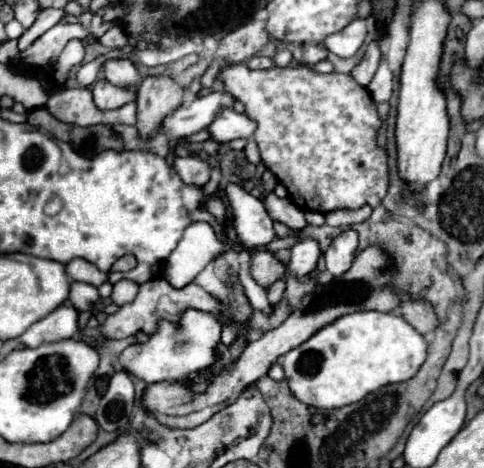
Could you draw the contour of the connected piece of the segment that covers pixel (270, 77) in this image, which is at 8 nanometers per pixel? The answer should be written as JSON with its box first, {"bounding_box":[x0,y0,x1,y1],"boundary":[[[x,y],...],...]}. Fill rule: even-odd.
{"bounding_box":[218,64,390,212],"boundary":[[[246,64],[226,66],[218,74],[226,92],[240,100],[246,116],[256,122],[254,140],[258,144],[264,166],[286,186],[290,200],[302,210],[334,212],[358,210],[362,206],[380,206],[390,186],[388,154],[378,146],[376,134],[380,130],[380,116],[376,104],[366,88],[362,88],[350,74],[320,74],[306,66],[286,66],[270,70],[250,70]]]}

